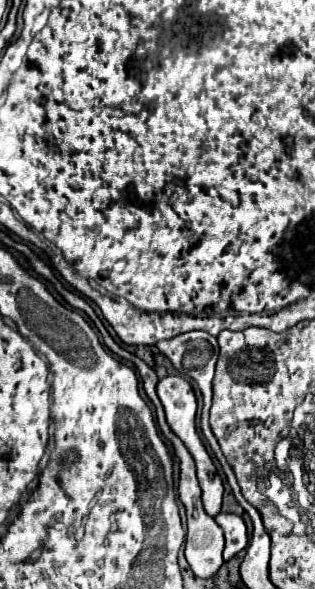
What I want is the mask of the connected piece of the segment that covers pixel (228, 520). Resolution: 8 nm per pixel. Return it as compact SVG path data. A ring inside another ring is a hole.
M217 514L215 522L223 528L225 532L225 550L223 550L223 558L231 560L235 554L239 554L243 548L247 548L247 526L243 522L241 516L237 514Z

